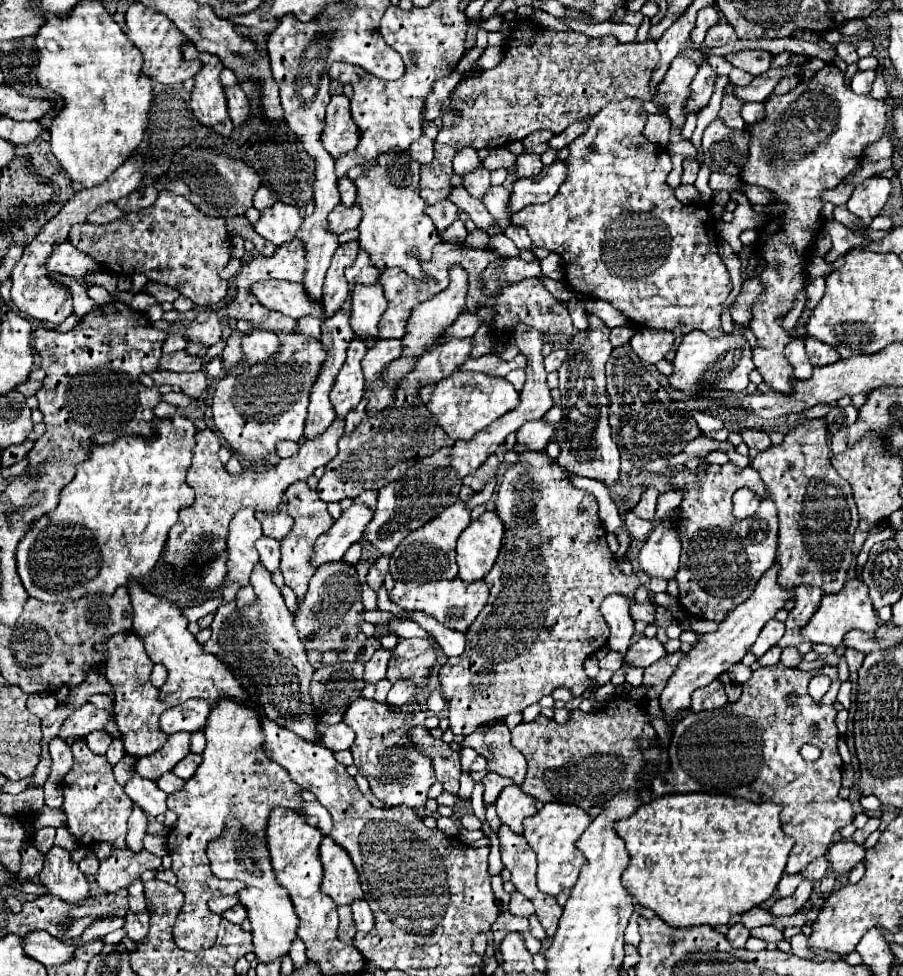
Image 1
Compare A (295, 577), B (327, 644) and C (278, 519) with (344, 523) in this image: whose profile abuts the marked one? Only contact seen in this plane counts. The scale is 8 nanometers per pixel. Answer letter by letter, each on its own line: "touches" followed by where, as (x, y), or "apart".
A: touches (313, 545)
B: touches (329, 562)
C: apart

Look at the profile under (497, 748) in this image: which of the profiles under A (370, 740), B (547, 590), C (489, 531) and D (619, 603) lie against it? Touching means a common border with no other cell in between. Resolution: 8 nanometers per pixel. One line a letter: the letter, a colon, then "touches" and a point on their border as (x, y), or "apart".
A: apart
B: touches (484, 722)
C: apart
D: apart

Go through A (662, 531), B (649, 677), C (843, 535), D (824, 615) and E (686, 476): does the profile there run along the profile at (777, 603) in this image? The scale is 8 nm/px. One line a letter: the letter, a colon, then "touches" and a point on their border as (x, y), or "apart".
A: apart
B: touches (670, 675)
C: touches (778, 575)
D: apart
E: touches (751, 592)

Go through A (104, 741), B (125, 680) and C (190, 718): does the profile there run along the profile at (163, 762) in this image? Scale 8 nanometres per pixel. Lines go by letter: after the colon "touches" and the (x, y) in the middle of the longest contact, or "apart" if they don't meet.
A: apart
B: touches (156, 749)
C: touches (179, 732)

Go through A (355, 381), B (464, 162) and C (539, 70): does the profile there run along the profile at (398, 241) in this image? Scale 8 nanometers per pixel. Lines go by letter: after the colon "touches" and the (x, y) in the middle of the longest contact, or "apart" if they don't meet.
A: apart
B: apart
C: touches (419, 187)

